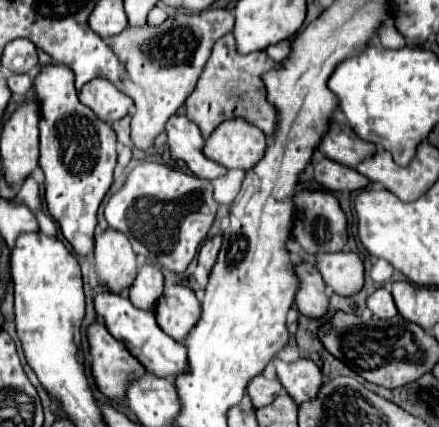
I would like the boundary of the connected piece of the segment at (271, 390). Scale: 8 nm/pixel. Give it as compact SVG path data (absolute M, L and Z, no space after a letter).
M262 374L256 376L250 384L248 384L248 396L252 398L252 404L256 408L268 406L270 402L274 402L274 398L282 392L282 384L278 380L266 380Z

